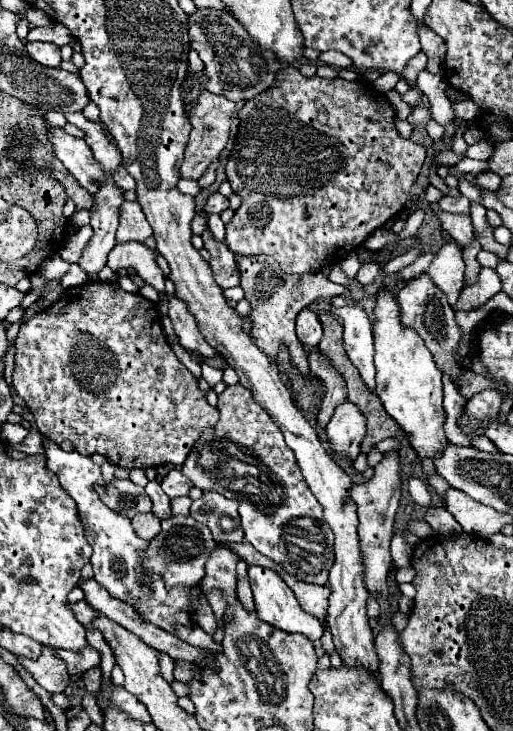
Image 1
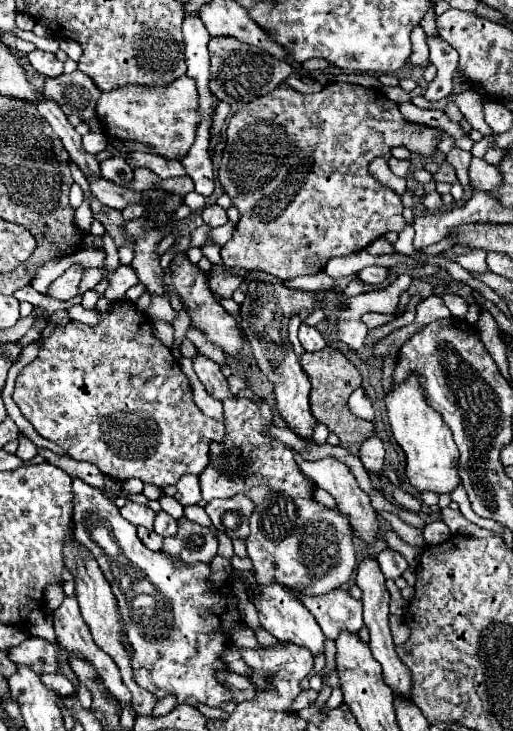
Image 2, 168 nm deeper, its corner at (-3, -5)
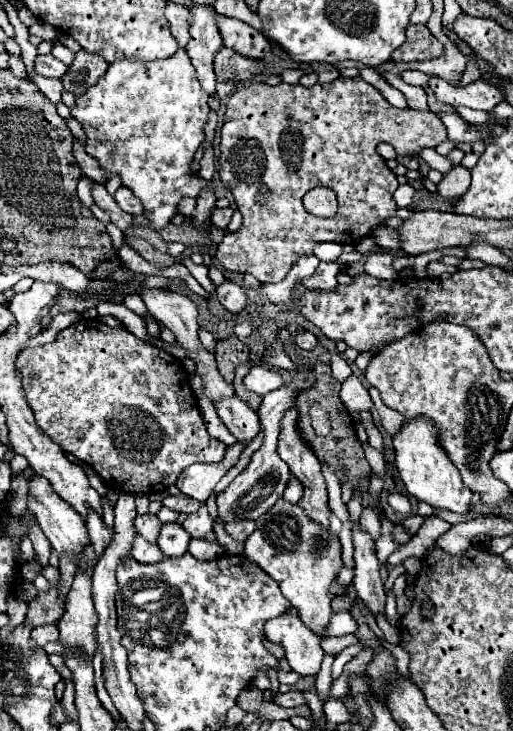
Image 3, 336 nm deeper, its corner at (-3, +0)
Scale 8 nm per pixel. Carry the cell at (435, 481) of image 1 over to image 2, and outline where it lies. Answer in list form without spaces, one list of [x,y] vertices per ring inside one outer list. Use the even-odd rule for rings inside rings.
[[[446,507],[446,509],[440,509],[440,513],[442,513],[442,521],[450,527],[452,533],[462,533],[462,535],[472,535],[472,537],[490,537],[492,535],[490,531],[480,529],[478,525],[466,521],[460,511],[452,511],[450,507]]]

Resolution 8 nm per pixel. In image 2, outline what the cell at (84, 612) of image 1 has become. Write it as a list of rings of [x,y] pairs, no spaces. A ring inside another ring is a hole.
[[[56,583],[46,585],[46,589],[44,589],[44,603],[46,603],[48,609],[52,609],[52,611],[58,609],[58,605],[62,603],[62,599],[64,599],[64,593],[58,591],[58,585]]]

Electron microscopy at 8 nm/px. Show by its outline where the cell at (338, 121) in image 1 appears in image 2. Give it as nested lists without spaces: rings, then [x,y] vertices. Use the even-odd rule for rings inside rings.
[[[286,83],[278,85],[278,89],[274,89],[268,95],[262,95],[250,103],[246,103],[242,109],[238,109],[232,119],[228,121],[228,129],[226,129],[226,147],[222,151],[222,161],[220,161],[220,183],[222,189],[230,195],[234,207],[240,211],[240,221],[236,225],[236,231],[232,235],[232,239],[222,247],[222,263],[226,267],[244,267],[244,269],[256,269],[256,271],[264,271],[270,273],[278,279],[294,279],[298,275],[314,275],[320,273],[326,267],[326,261],[332,257],[342,257],[342,255],[350,255],[350,253],[358,253],[362,249],[366,249],[374,239],[382,237],[388,231],[396,231],[400,233],[404,229],[404,217],[402,217],[402,201],[400,197],[386,185],[378,183],[370,171],[368,165],[372,163],[372,159],[382,157],[388,161],[390,171],[394,175],[400,177],[410,177],[410,163],[408,161],[398,161],[390,155],[390,149],[398,146],[404,146],[412,153],[418,153],[425,157],[431,156],[437,149],[439,137],[437,129],[421,125],[417,127],[418,123],[411,123],[406,121],[398,109],[398,103],[390,101],[382,91],[378,89],[368,89],[362,85],[352,85],[352,83],[328,83],[320,93],[298,93],[294,89],[290,89]]]

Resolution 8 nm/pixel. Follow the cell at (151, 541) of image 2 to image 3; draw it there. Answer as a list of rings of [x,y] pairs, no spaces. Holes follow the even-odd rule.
[[[140,534],[134,536],[132,556],[134,556],[138,562],[144,562],[144,564],[154,564],[154,562],[158,562],[158,560],[164,558],[164,554],[162,554],[162,550],[158,548],[158,544],[144,540]]]

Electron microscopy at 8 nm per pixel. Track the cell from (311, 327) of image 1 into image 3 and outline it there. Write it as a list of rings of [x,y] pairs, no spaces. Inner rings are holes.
[[[302,330],[302,332],[298,332],[298,334],[296,334],[294,342],[296,342],[296,346],[298,346],[298,348],[302,348],[302,350],[312,350],[312,348],[316,346],[318,338],[316,338],[312,332]]]

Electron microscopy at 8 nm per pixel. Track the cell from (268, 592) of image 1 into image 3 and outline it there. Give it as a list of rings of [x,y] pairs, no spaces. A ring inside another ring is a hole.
[[[290,608],[290,612],[284,612],[274,620],[268,620],[264,624],[264,634],[270,642],[284,650],[294,672],[302,676],[316,676],[320,672],[326,656],[322,650],[322,636],[306,628],[296,608]]]

